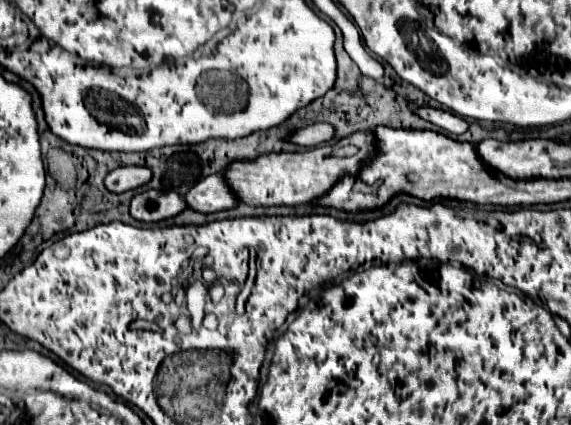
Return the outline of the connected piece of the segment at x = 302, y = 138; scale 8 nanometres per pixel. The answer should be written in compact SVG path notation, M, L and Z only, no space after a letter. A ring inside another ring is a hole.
M314 123L314 125L308 125L300 131L296 131L292 135L292 141L296 141L298 145L304 145L304 147L316 147L316 145L324 145L324 143L330 143L334 139L334 129L332 125L324 125L324 123Z

